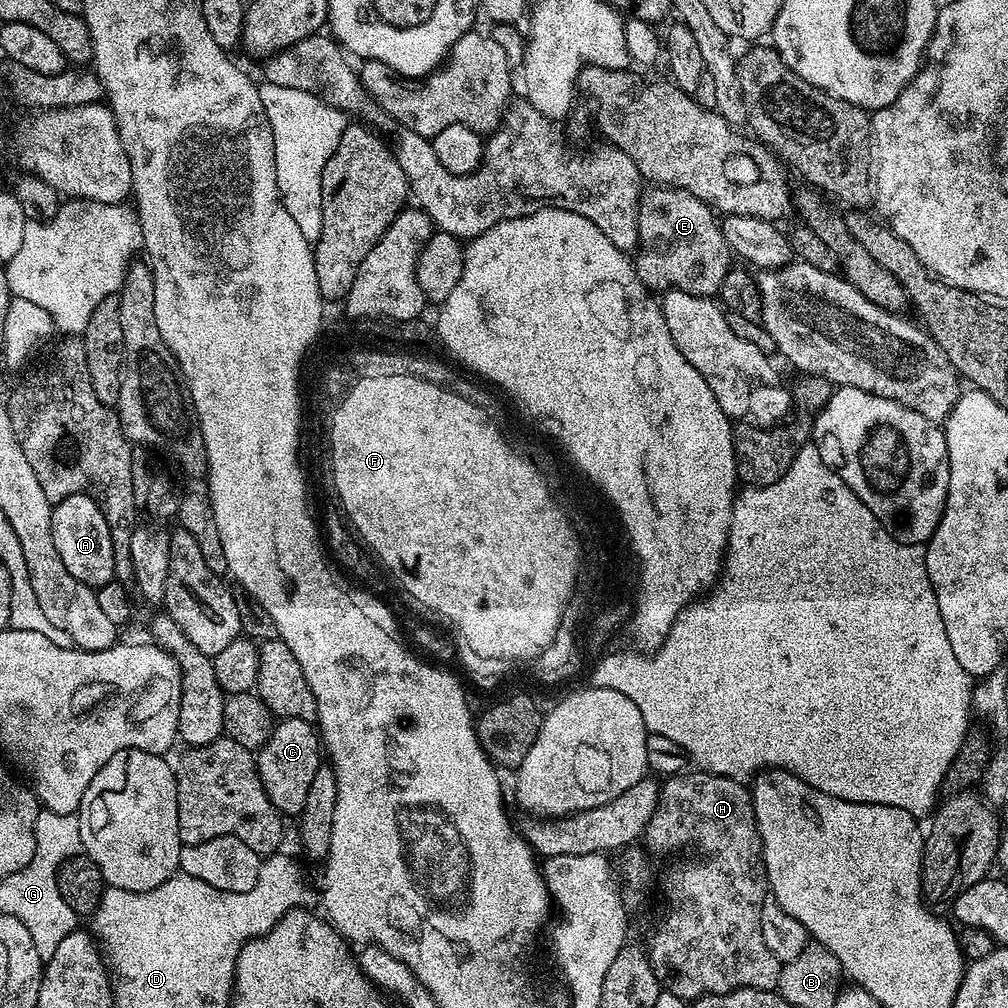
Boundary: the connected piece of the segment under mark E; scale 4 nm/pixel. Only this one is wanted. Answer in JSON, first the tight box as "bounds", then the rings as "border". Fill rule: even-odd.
{"bounds":[634,187,734,298],"border":[[[649,187],[641,195],[640,206],[636,209],[636,229],[638,247],[634,252],[634,257],[636,256],[634,267],[636,276],[644,283],[645,288],[653,293],[657,292],[656,294],[663,294],[672,288],[677,288],[686,294],[709,298],[719,293],[726,274],[733,267],[734,253],[722,234],[717,213],[698,198],[694,198],[694,194],[681,188]]]}

